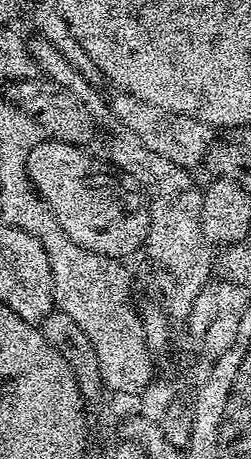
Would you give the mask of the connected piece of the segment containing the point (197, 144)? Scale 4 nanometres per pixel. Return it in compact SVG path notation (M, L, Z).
M115 93L115 96L110 96L109 106L111 114L117 120L120 119L122 126L126 130L137 133L137 137L141 137L141 141L149 149L153 149L153 153L158 153L161 157L165 157L169 161L173 161L173 165L178 167L186 167L195 169L195 166L202 164L207 158L207 153L216 146L217 135L216 128L211 127L208 123L197 121L193 117L185 117L181 113L173 113L169 109L161 109L161 105L149 105L149 101L141 101L137 97L126 93Z

